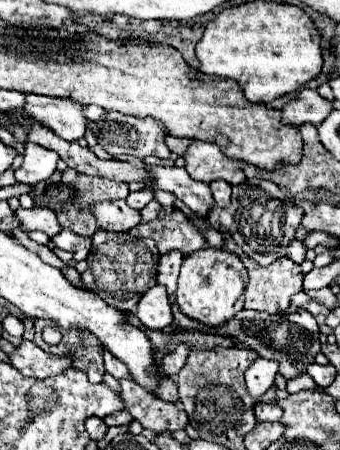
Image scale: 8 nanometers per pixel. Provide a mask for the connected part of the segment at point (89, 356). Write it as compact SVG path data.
M45 319L35 321L35 339L33 339L35 345L39 345L43 351L53 355L73 355L73 367L87 373L91 383L103 381L103 375L105 375L103 345L97 341L97 337L69 329L69 331L63 331L63 339L59 345L47 345L41 337L41 331L45 327L53 327L53 323Z

